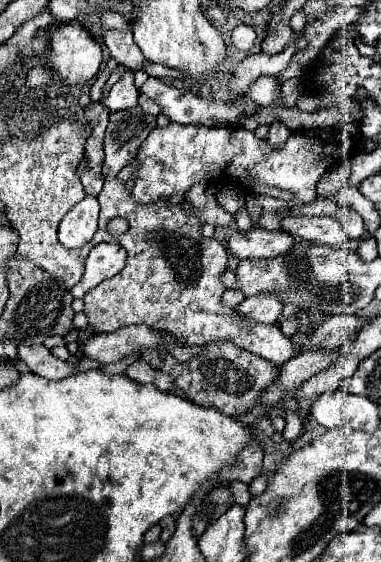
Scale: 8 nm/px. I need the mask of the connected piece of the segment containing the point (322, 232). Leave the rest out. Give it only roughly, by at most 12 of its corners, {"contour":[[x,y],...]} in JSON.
{"contour":[[284,218],[282,230],[328,246],[350,240],[336,218]]}

